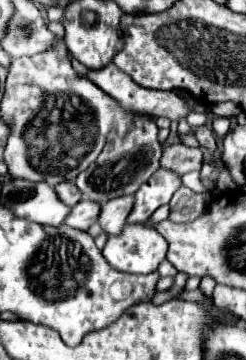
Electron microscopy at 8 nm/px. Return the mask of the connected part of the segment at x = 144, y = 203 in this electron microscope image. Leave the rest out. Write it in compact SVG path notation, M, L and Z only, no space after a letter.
M158 168L156 174L152 174L152 178L144 186L140 186L140 190L136 192L136 196L134 196L136 202L128 216L128 224L148 222L156 208L170 202L172 194L178 190L178 186L180 186L180 176L176 172Z

